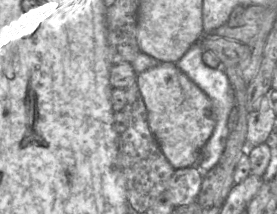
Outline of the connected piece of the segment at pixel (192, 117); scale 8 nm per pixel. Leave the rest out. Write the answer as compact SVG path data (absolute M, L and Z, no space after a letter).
M159 63L137 74L136 82L146 105L149 127L166 159L174 169L196 166L201 157L201 150L212 135L216 124L210 98L175 63Z

